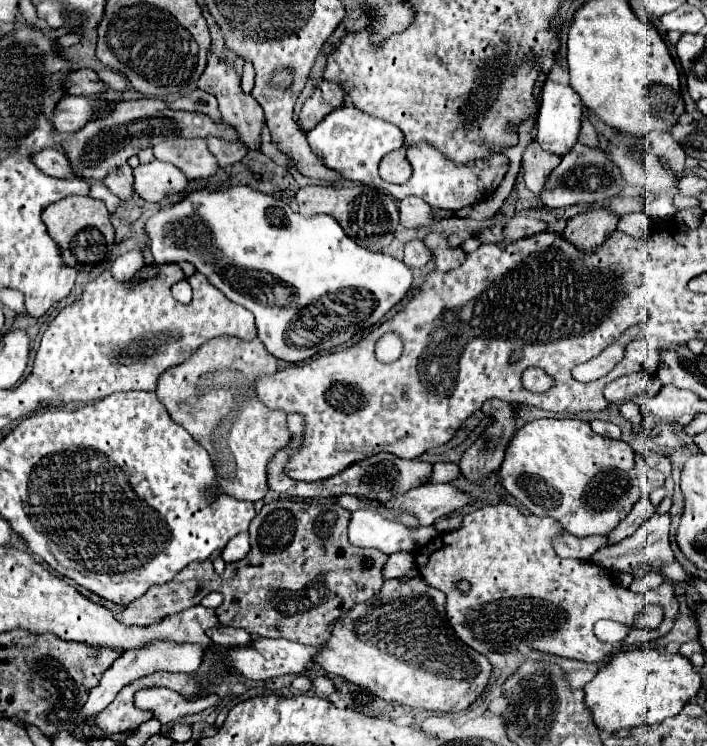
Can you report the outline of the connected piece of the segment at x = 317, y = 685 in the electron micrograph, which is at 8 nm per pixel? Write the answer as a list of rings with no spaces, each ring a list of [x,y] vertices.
[[[315,676],[315,678],[311,680],[311,684],[313,684],[313,690],[319,692],[319,694],[323,694],[323,696],[329,696],[331,692],[335,692],[333,682],[331,682],[329,678],[325,678],[325,676]]]

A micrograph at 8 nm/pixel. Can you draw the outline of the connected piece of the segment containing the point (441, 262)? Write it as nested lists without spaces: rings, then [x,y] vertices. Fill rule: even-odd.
[[[431,232],[423,238],[425,246],[431,250],[433,262],[435,262],[435,270],[437,272],[449,272],[453,268],[459,268],[465,260],[465,252],[461,248],[451,248],[447,242],[447,234],[437,234]]]

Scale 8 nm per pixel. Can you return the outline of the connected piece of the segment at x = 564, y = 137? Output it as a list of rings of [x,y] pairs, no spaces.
[[[547,80],[543,86],[541,110],[537,116],[537,142],[541,144],[541,148],[547,148],[549,152],[555,152],[559,156],[571,150],[577,144],[577,136],[581,130],[581,116],[583,116],[583,106],[573,88]]]

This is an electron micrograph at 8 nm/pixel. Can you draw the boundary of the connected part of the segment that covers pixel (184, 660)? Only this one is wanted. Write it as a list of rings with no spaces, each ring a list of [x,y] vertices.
[[[155,642],[155,644],[149,644],[147,648],[143,650],[133,650],[133,652],[125,652],[121,658],[117,658],[113,662],[113,666],[109,670],[105,670],[99,686],[95,686],[91,692],[89,692],[89,698],[87,702],[83,704],[83,708],[79,710],[79,716],[75,718],[75,724],[81,724],[81,722],[87,722],[89,718],[93,718],[95,714],[99,714],[101,710],[105,710],[117,696],[117,692],[127,686],[129,682],[141,678],[141,676],[147,676],[149,672],[157,672],[157,670],[169,670],[169,672],[195,672],[199,668],[203,660],[203,648],[201,646],[195,646],[195,644],[175,644],[175,642]]]

